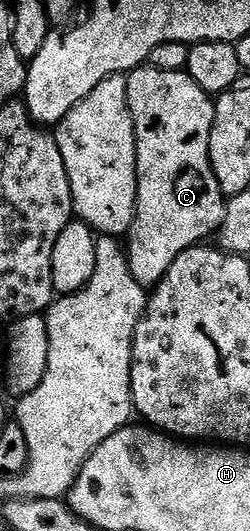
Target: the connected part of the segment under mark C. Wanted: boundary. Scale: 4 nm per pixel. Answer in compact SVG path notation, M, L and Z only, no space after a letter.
M146 64L129 71L127 77L127 104L137 137L137 202L133 226L127 233L127 257L133 279L152 288L183 251L204 243L208 234L218 233L227 198L219 188L219 180L215 180L209 159L209 137L215 120L214 99L210 94L199 88L185 70L160 70Z

